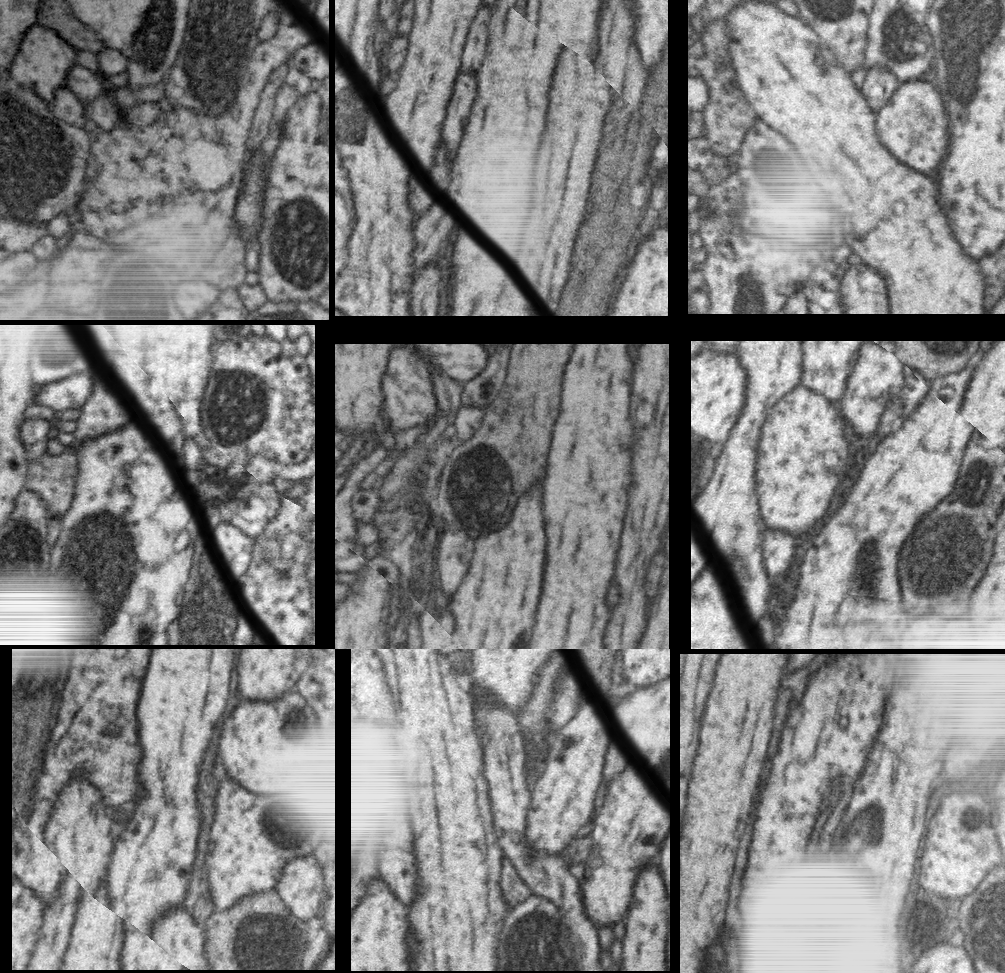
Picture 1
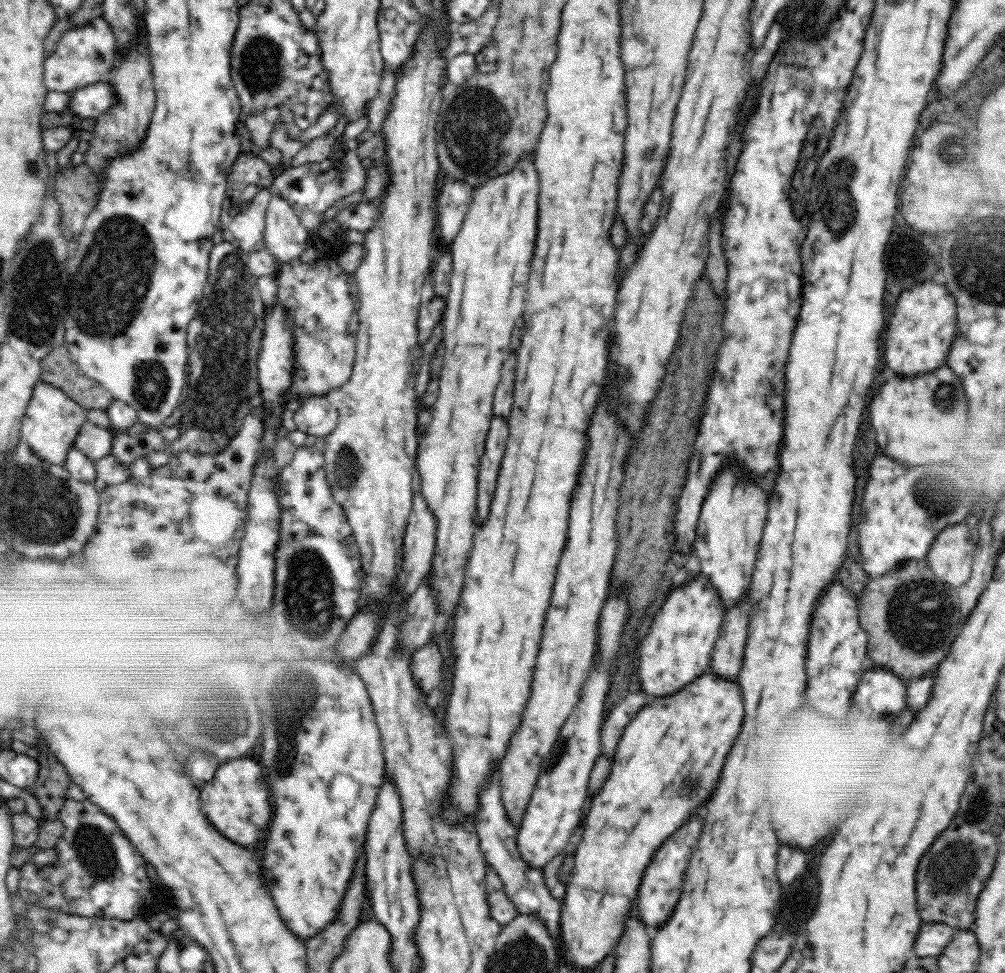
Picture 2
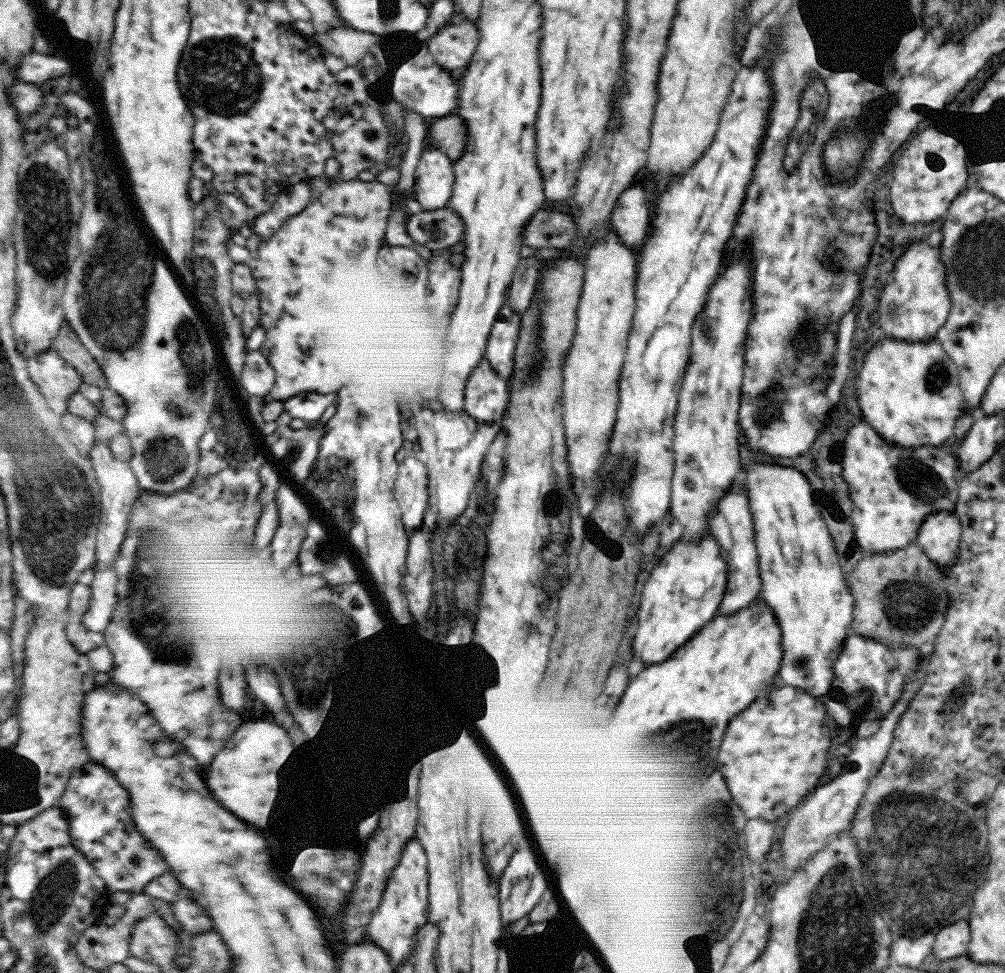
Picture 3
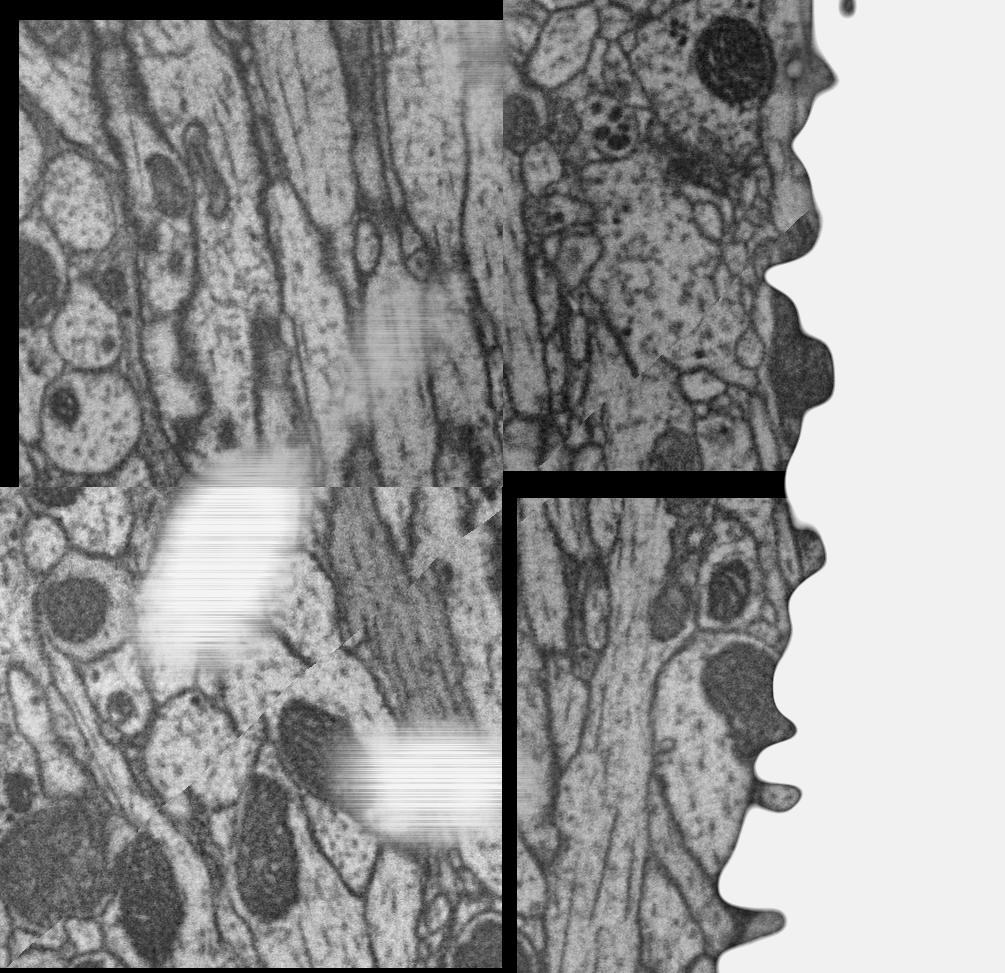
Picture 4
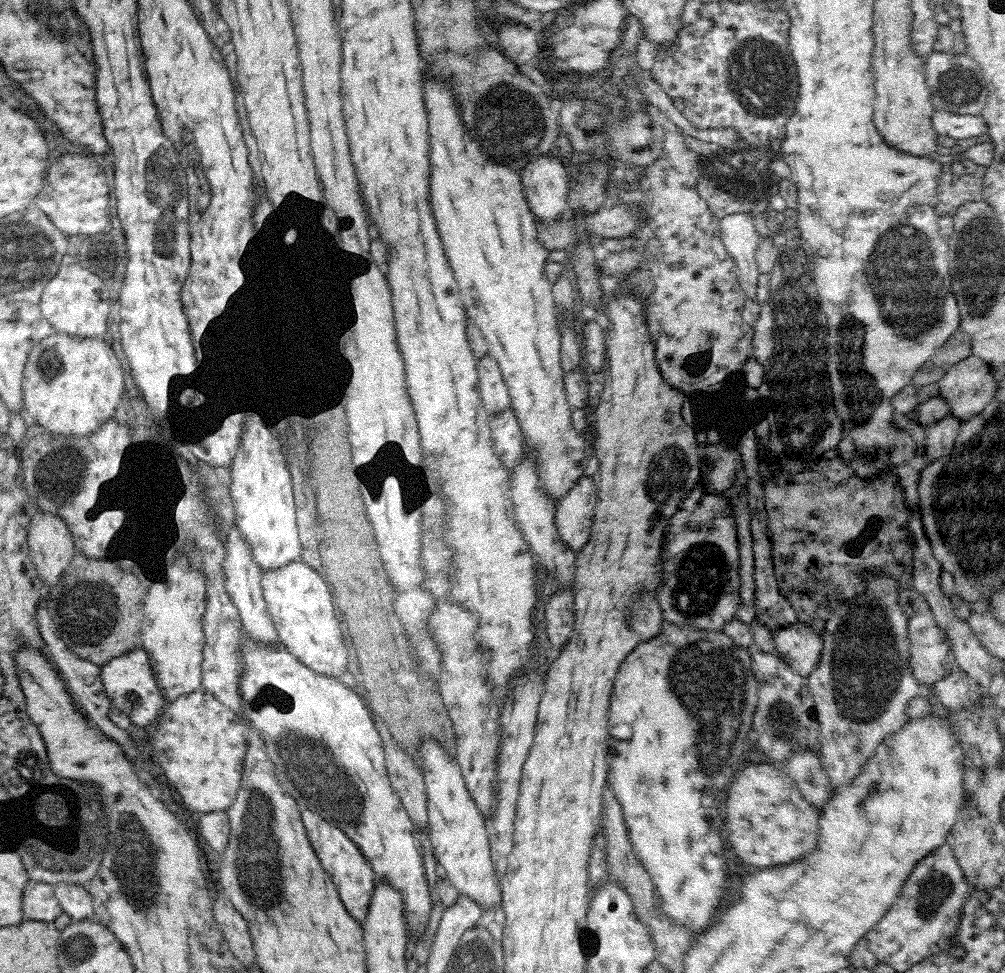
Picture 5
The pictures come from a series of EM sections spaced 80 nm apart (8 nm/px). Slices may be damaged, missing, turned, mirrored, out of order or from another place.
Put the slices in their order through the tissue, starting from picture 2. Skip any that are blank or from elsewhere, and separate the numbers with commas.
2, 1, 5, 4, 3

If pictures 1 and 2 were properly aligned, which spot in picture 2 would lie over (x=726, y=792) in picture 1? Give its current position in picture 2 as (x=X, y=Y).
(x=708, y=123)

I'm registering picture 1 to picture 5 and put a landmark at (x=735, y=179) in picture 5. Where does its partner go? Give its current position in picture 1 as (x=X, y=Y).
(x=232, y=493)

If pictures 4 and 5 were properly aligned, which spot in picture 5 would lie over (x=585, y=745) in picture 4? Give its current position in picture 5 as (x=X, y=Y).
(x=542, y=733)

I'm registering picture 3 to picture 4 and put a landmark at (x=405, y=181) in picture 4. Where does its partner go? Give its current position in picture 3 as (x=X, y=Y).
(x=598, y=146)

